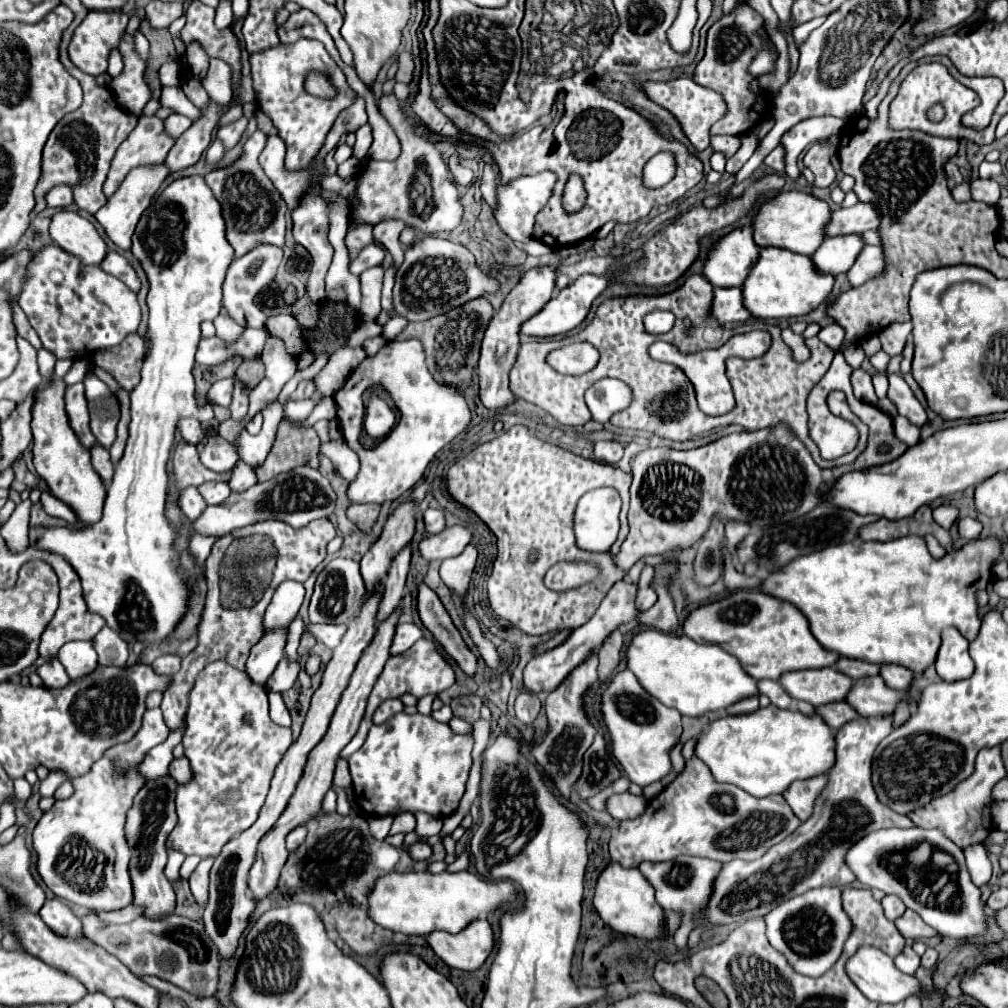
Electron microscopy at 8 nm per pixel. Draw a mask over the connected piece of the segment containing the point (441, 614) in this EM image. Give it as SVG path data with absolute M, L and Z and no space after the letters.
M426 583L418 585L418 615L424 627L434 635L434 639L442 645L442 649L458 663L458 667L468 677L474 677L478 669L476 655L464 643L460 631L452 623L440 597Z

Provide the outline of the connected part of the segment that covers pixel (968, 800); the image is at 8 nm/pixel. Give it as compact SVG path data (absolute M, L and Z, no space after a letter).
M984 747L978 753L976 769L968 779L960 781L958 787L952 789L948 795L940 795L936 799L932 799L932 803L926 803L924 807L912 811L910 819L914 821L916 827L942 829L946 833L946 837L952 839L960 849L974 845L974 843L984 843L986 837L994 831L992 805L996 803L996 799L992 797L992 789L1004 777L1006 777L1006 767L1002 761L1000 747Z

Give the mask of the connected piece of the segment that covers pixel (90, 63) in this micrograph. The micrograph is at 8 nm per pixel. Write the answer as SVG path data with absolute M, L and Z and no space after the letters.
M90 11L86 19L76 27L74 37L70 41L70 47L68 47L70 61L88 75L96 77L106 73L110 51L120 45L122 35L126 33L126 25L128 25L128 15L122 11Z

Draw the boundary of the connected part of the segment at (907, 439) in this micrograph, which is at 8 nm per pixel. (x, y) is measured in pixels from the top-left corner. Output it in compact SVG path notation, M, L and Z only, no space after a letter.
M898 415L894 417L894 431L896 431L896 437L900 441L904 441L906 445L916 445L920 443L920 427L912 425L906 417Z

